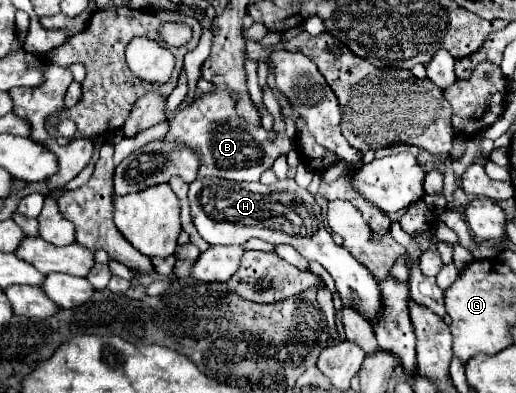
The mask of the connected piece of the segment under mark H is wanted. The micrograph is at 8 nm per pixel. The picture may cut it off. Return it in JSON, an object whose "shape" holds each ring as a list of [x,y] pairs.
{"shape":[[[204,176],[190,182],[188,200],[194,226],[206,242],[244,244],[250,238],[260,238],[272,244],[292,244],[306,260],[316,260],[330,272],[342,306],[350,304],[350,308],[358,308],[366,320],[374,320],[382,312],[382,290],[376,278],[332,240],[332,234],[324,228],[316,198],[308,190],[302,190],[292,178],[264,186],[262,182],[232,182]]]}

